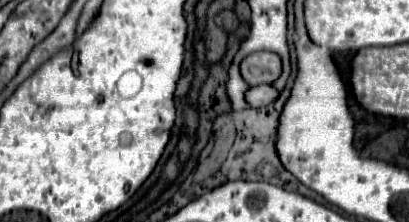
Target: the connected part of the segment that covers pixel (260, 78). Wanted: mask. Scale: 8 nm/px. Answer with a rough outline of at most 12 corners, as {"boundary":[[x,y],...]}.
{"boundary":[[270,51],[252,53],[240,71],[250,85],[272,85],[282,59]]}

